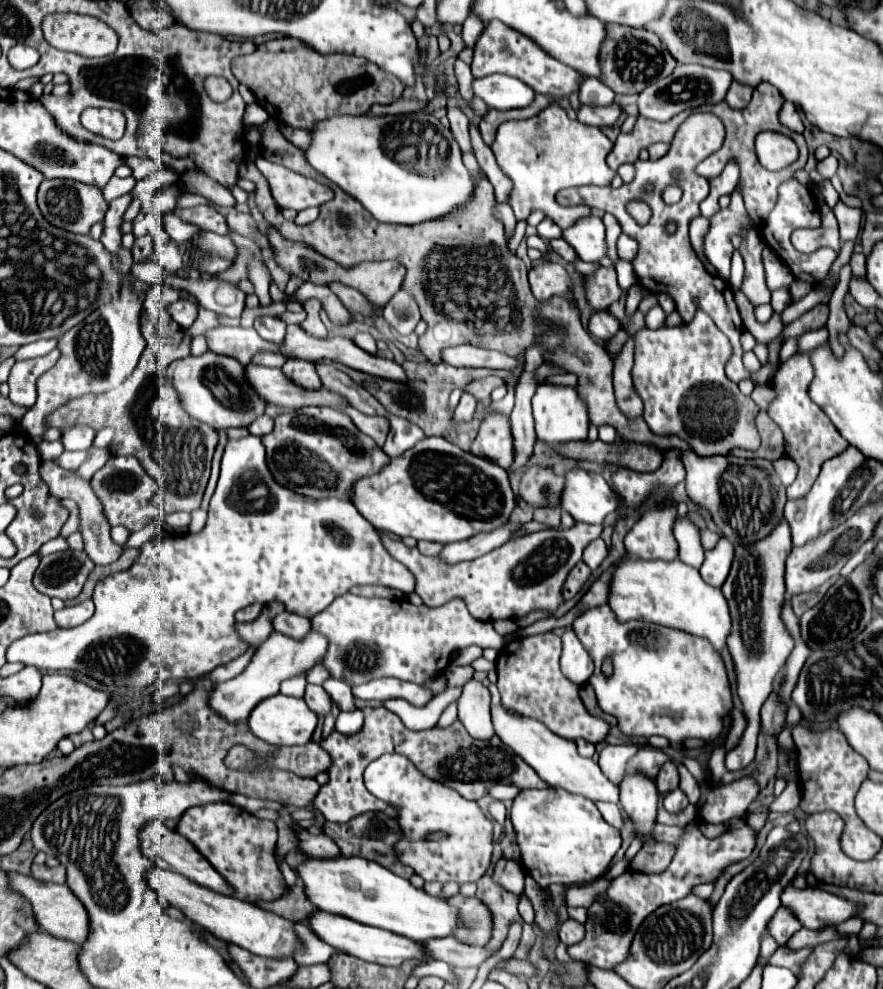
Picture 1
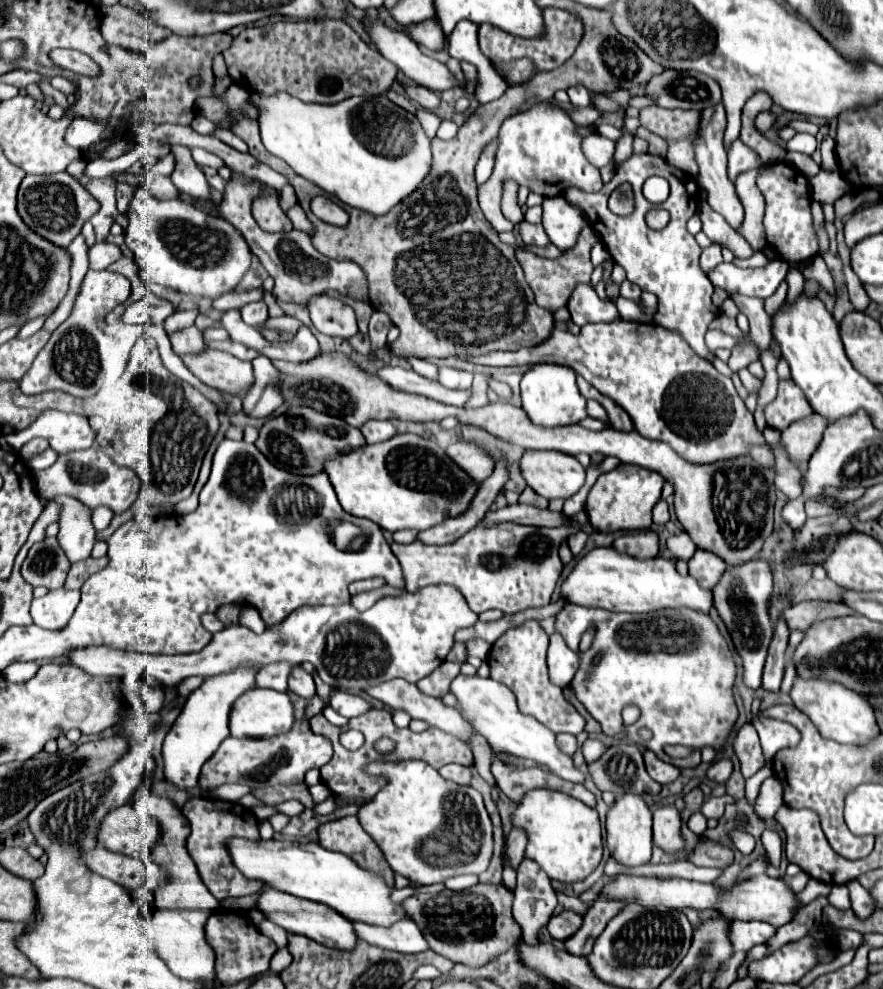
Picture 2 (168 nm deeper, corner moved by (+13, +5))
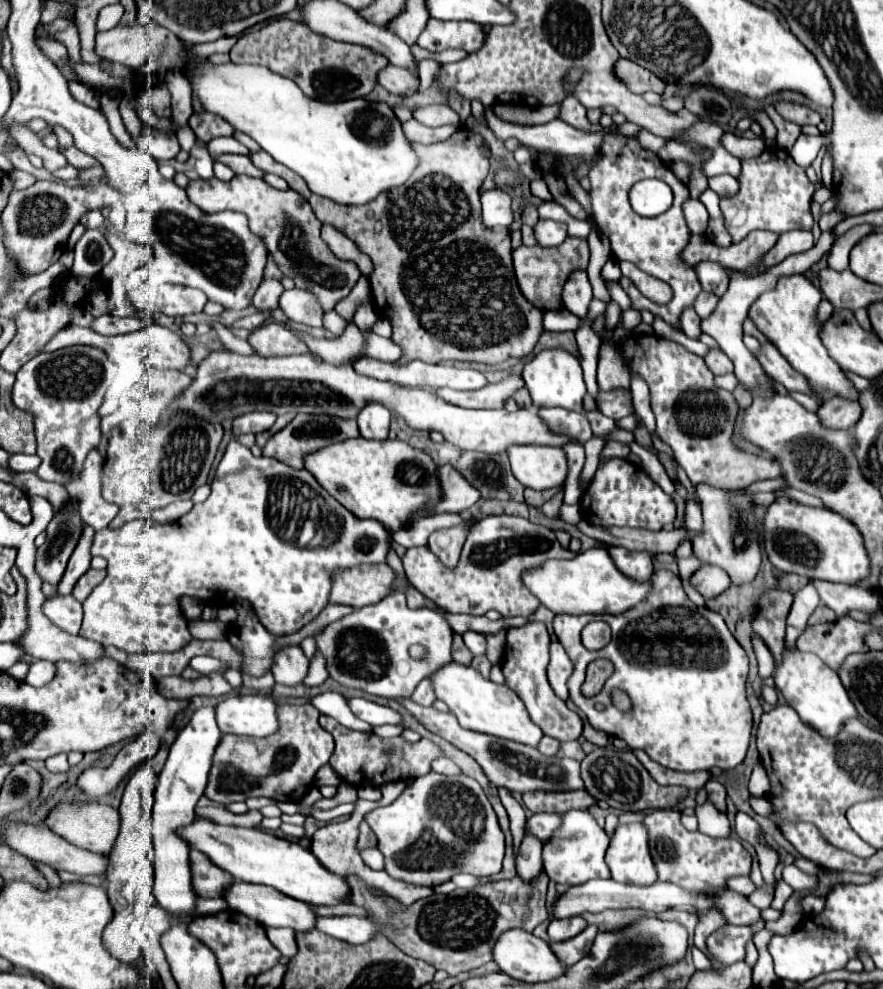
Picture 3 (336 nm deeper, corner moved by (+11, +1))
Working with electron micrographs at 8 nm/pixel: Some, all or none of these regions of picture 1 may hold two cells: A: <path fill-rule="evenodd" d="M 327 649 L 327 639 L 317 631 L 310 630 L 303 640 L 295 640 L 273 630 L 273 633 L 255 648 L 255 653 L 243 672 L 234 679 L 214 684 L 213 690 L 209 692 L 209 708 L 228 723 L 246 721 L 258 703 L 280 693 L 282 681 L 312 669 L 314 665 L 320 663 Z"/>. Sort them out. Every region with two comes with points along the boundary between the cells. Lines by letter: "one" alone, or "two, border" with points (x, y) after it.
A: one

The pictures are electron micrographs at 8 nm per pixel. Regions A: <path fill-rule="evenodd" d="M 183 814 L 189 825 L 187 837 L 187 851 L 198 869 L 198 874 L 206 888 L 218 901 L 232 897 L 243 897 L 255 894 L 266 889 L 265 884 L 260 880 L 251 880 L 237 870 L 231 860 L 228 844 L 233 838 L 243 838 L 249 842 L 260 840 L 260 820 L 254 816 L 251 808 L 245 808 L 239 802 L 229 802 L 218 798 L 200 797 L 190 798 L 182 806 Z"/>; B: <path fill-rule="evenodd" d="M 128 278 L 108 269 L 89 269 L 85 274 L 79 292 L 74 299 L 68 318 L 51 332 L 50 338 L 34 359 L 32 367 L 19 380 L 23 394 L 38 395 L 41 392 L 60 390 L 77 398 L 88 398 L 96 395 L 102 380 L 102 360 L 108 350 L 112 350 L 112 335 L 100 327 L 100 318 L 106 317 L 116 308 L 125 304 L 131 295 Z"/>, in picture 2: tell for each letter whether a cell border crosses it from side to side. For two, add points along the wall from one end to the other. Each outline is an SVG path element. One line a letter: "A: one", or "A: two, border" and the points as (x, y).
A: one
B: one

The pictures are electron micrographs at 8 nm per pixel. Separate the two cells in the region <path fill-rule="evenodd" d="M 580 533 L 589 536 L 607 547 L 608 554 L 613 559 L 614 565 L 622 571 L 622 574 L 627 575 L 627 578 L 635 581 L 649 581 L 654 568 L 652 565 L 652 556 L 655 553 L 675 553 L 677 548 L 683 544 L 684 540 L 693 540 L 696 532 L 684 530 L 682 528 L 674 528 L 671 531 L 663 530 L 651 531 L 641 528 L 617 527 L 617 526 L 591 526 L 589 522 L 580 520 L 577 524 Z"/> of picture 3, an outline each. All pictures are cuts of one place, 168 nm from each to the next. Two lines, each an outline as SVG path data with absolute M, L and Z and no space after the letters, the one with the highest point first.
M580 520L577 524L580 533L589 536L605 547L622 547L631 551L655 553L675 553L684 540L693 540L696 532L674 528L671 531L651 531L641 528L617 526L591 526L589 522Z
M607 547L608 554L613 559L614 565L635 581L649 581L654 568L652 554L645 551L631 551L622 547Z

